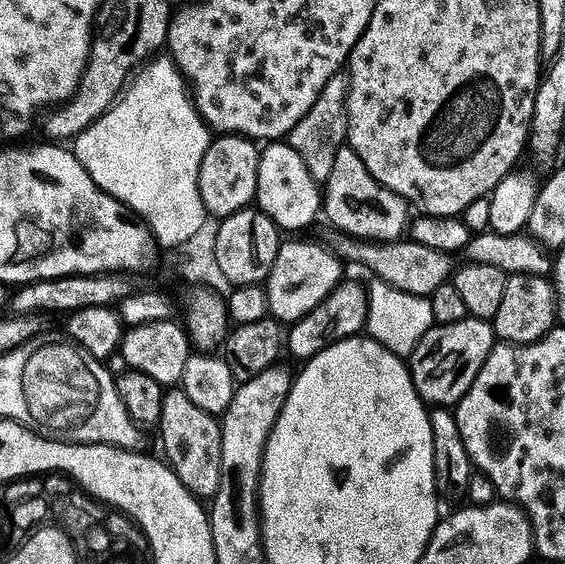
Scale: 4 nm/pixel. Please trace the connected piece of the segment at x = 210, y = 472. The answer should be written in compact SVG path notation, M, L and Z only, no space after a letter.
M170 389L166 391L164 397L164 409L162 410L162 447L166 450L164 454L165 462L176 473L178 480L186 486L195 497L202 501L213 500L214 494L220 489L220 453L222 452L222 424L217 418L204 409L192 405L188 393L180 389Z

